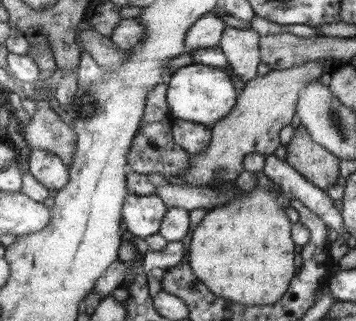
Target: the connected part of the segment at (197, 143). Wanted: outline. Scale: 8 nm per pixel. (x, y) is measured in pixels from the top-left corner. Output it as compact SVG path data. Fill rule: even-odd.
M173 117L173 137L193 156L208 148L212 134L208 125Z

